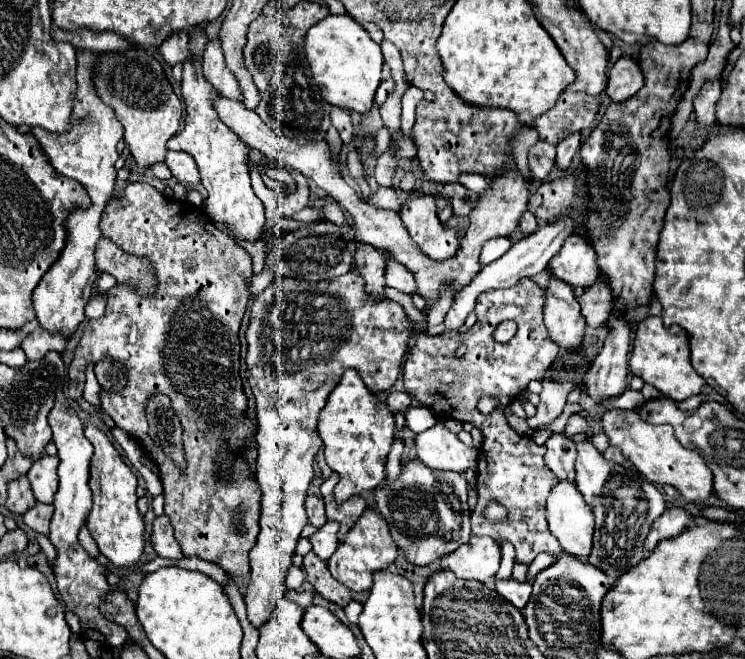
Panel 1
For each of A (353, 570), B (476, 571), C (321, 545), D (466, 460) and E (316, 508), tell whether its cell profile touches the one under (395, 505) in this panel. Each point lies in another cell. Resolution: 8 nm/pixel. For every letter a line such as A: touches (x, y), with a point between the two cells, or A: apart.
A: touches (388, 527)
B: touches (457, 548)
C: apart
D: touches (437, 469)
E: apart

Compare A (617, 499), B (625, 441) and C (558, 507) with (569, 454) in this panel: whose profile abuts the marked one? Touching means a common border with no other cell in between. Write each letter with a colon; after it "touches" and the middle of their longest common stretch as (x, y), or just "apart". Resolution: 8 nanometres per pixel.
A: touches (574, 462)
B: apart
C: touches (566, 479)

